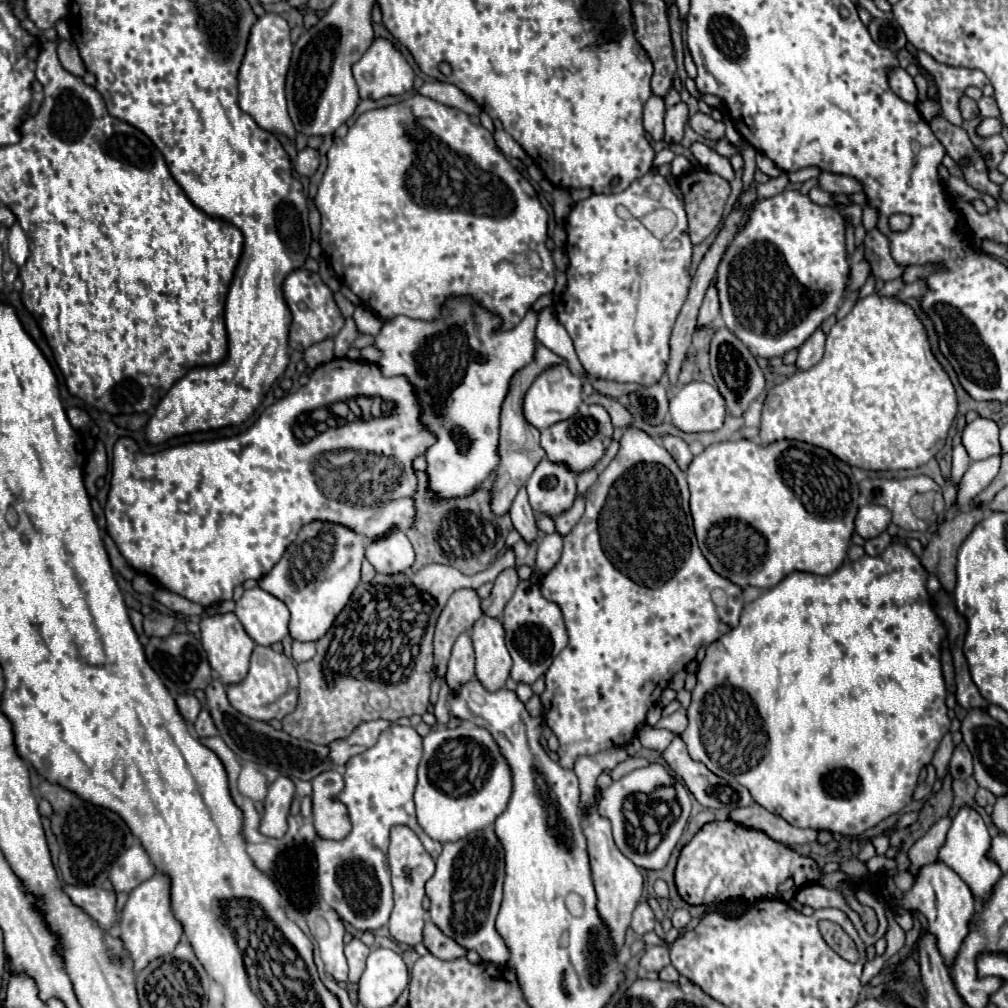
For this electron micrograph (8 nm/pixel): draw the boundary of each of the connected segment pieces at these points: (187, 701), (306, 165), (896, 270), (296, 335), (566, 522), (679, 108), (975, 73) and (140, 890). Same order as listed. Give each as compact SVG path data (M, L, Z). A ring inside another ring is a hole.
M188 693L188 695L180 695L176 699L176 705L180 709L180 715L188 723L188 727L192 727L194 721L196 721L196 717L198 717L198 713L200 713L200 709L202 709L202 703L194 695Z
M306 147L304 151L298 153L298 159L296 159L296 171L298 171L298 175L312 177L316 173L318 165L320 165L320 153L318 153L318 149Z
M872 229L866 233L864 259L870 263L870 271L876 277L876 281L888 283L902 275L902 267L896 265L894 259L890 257L888 239L878 229Z
M294 269L284 279L284 299L292 313L292 327L290 327L290 347L296 351L304 351L314 343L320 343L328 337L334 337L344 327L344 317L334 301L334 293L328 285L320 279L318 273L308 269Z
M576 497L574 505L566 513L562 513L560 517L556 517L556 533L560 533L562 537L566 537L572 531L572 527L576 525L576 521L580 521L582 515L584 515L584 499Z
M678 103L666 111L664 117L664 141L666 143L680 143L684 135L684 125L688 121L688 107L686 103Z
M918 51L918 63L934 77L940 93L940 103L942 103L942 113L952 125L962 125L958 121L958 99L962 97L964 89L974 85L974 87L984 87L988 83L988 77L978 71L978 69L966 69L966 67L950 67L944 63L938 63L932 59L928 53Z
M156 873L152 879L144 881L128 895L128 901L120 917L120 939L124 941L124 949L128 949L132 957L134 973L144 969L156 957L164 957L172 953L180 937L182 937L182 927L174 919L170 909L170 881L166 875Z

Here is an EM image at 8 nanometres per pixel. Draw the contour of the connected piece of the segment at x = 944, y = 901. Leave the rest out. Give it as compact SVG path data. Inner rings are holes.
M934 861L934 863L920 867L918 875L914 877L912 889L904 893L900 907L908 911L916 909L928 919L930 931L938 937L938 949L944 955L946 967L950 967L962 945L962 939L970 931L970 919L976 911L976 899L974 899L972 889L968 889L968 885L964 885L960 875L954 873L948 865L944 865L942 861Z

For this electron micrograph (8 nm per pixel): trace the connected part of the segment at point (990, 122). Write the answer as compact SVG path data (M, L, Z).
M982 119L980 125L976 127L976 135L978 137L992 137L1000 133L1000 121L998 119Z

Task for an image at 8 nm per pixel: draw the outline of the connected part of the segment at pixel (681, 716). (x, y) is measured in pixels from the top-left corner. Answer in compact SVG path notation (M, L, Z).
M676 711L672 715L668 715L668 717L662 717L656 723L656 727L664 727L664 729L672 731L674 735L682 735L686 725L688 725L688 721L686 721L686 713L684 711Z

